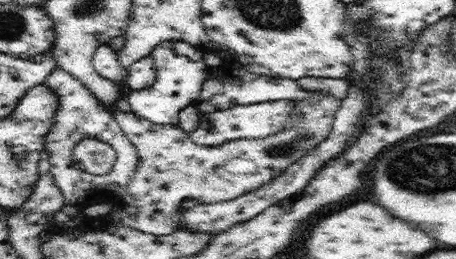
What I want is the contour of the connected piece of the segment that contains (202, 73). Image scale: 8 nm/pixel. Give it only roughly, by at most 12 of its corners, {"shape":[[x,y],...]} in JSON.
{"shape":[[164,41],[156,83],[130,91],[130,111],[176,125],[208,77],[202,49]]}

